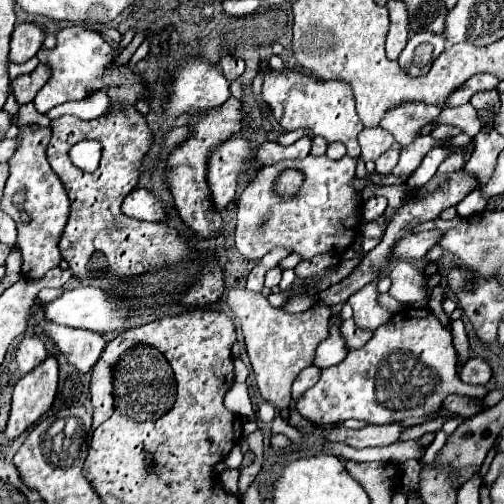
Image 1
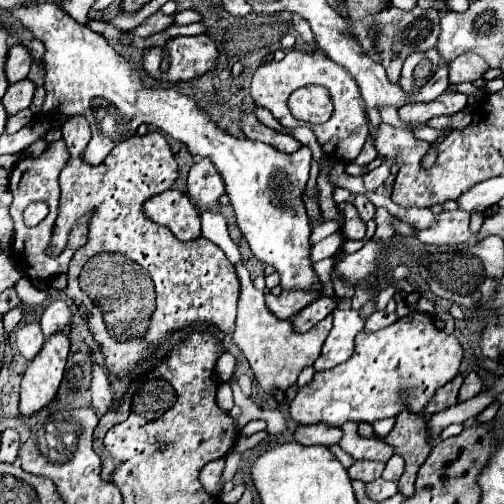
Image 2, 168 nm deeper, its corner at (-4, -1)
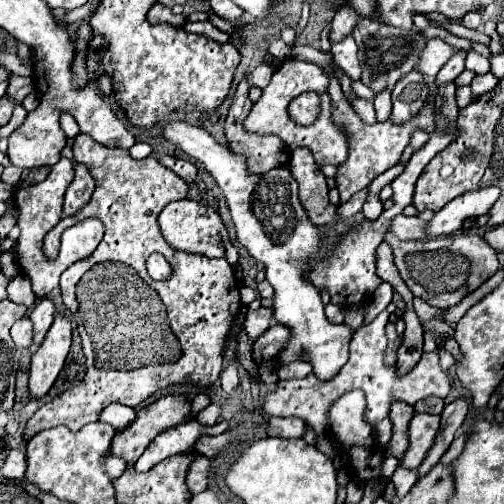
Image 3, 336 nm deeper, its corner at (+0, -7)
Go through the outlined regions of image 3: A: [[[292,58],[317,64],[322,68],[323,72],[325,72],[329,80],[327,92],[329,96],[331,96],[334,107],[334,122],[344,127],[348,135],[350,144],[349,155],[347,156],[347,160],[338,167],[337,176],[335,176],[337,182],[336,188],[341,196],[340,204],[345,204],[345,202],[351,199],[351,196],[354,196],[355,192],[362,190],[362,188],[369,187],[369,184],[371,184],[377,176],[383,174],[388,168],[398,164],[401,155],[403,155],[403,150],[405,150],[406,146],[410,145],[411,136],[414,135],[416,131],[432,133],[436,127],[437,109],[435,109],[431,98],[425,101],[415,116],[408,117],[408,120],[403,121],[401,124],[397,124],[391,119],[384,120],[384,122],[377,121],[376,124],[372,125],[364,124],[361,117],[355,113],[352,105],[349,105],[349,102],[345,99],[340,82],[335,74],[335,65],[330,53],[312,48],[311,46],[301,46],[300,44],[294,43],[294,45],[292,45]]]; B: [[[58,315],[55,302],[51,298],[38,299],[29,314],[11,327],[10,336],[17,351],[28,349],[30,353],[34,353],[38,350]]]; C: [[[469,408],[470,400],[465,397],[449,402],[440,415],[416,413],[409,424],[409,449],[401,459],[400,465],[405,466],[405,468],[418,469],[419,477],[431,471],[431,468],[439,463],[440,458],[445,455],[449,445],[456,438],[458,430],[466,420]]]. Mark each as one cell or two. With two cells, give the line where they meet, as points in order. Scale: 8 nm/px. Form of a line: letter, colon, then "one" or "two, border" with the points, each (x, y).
A: one
B: two, border (26, 316), (32, 324), (33, 333), (32, 343), (28, 348)
C: two, border (440, 415), (440, 428), (418, 468)

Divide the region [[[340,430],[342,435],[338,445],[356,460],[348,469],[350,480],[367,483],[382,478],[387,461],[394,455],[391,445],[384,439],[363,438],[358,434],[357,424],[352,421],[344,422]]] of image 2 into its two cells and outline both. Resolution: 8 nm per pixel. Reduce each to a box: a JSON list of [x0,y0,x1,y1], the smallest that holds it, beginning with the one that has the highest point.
[[338,421,394,463],[348,460,386,483]]

